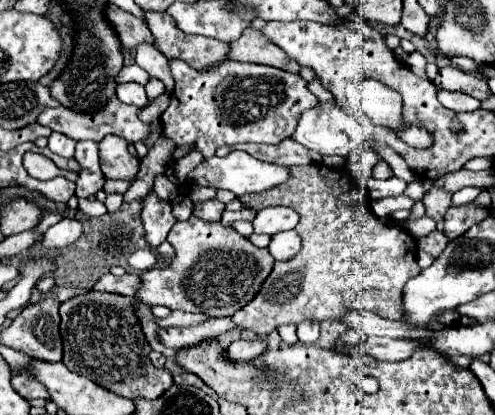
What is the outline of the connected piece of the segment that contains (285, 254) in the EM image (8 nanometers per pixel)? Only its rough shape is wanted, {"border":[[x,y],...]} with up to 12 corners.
{"border":[[296,230],[280,232],[268,250],[274,260],[290,260],[302,248]]}

